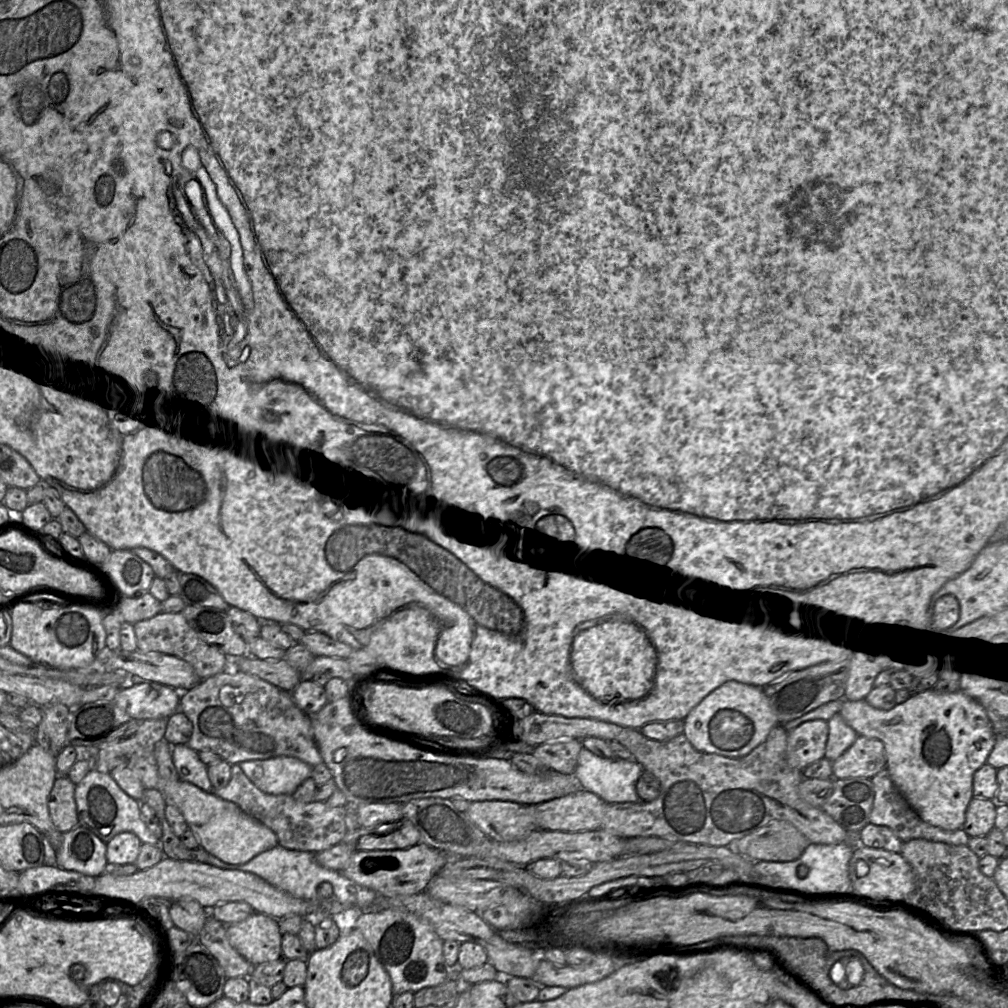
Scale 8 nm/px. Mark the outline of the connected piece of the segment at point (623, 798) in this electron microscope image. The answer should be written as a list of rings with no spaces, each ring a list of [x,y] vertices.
[[[582,746],[574,776],[582,789],[597,795],[607,804],[642,803],[635,788],[642,773],[642,766],[634,760],[601,758]]]

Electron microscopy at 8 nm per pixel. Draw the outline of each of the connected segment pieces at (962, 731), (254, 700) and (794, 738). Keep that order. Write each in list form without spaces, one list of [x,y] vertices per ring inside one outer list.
[[[925,690],[889,710],[874,708],[865,699],[844,700],[839,714],[858,735],[879,739],[884,744],[885,768],[891,780],[924,822],[946,831],[962,829],[967,807],[974,797],[974,773],[987,762],[995,745],[991,721],[979,702],[961,690],[948,693]]]
[[[229,658],[226,670],[201,680],[191,689],[181,692],[180,710],[193,725],[192,736],[186,745],[197,752],[210,750],[230,765],[247,760],[264,760],[277,756],[295,757],[312,767],[323,763],[314,738],[312,717],[296,706],[291,692],[256,676],[230,668]]]
[[[825,720],[806,721],[787,732],[786,761],[802,771],[808,765],[824,758],[828,738]]]

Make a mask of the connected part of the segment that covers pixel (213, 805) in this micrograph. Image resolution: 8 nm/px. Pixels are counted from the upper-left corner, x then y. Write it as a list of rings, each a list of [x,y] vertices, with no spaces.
[[[160,778],[158,789],[164,795],[166,805],[174,804],[180,810],[200,847],[225,863],[246,864],[258,854],[278,845],[277,836],[270,828],[231,801],[182,780],[163,781]]]

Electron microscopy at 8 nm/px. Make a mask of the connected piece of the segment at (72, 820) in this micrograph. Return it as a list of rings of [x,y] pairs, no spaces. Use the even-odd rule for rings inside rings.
[[[59,775],[48,797],[51,820],[61,833],[79,825],[74,797],[75,787],[76,785],[66,775]]]

